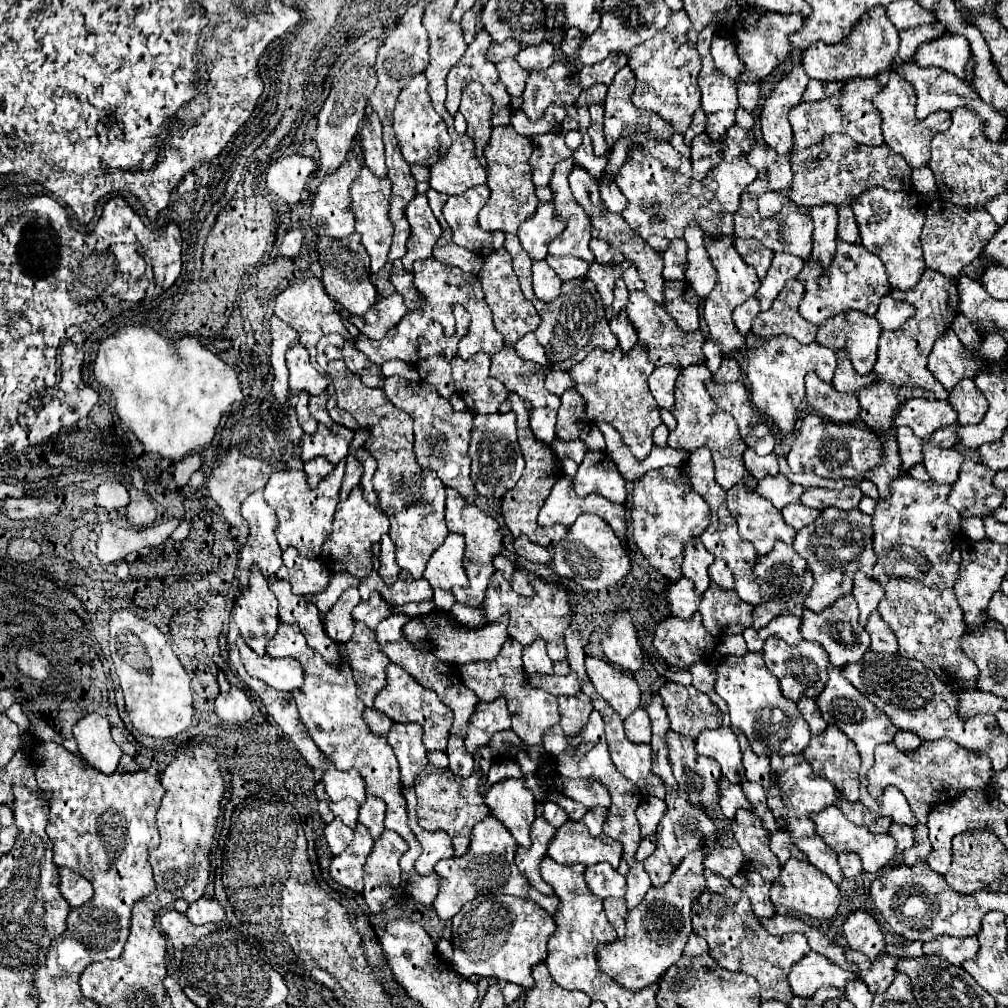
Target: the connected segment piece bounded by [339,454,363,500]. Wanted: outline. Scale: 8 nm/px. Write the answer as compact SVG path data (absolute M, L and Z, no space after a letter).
M349 454L349 456L347 456L347 468L345 468L343 486L341 486L341 492L339 492L339 498L341 498L341 500L345 500L355 486L359 486L361 474L363 474L363 466L357 462L357 458L355 458L353 454Z

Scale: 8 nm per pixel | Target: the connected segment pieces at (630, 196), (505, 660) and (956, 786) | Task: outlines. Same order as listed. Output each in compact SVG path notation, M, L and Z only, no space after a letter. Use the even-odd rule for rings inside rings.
M625 126L625 134L645 146L643 152L633 150L629 162L621 166L617 174L617 186L627 196L627 208L623 218L633 226L633 230L649 242L657 252L663 252L673 238L683 238L683 230L689 224L701 226L703 232L711 236L731 236L733 234L733 214L739 208L743 190L755 182L757 170L747 162L751 150L749 132L741 126L731 126L725 134L725 158L709 170L701 182L691 178L691 160L681 156L669 142L661 142L653 136L645 136L639 126Z
M509 638L501 652L497 654L497 658L493 660L487 660L487 662L471 662L471 664L463 664L461 666L461 678L463 678L463 684L473 690L479 700L495 700L499 696L507 698L507 706L509 706L509 712L515 720L513 728L515 732L519 732L519 736L524 738L524 742L528 746L535 746L535 744L543 744L543 734L559 724L559 712L557 712L557 698L541 688L533 688L529 686L529 680L525 676L525 670L523 670L523 662L521 662L521 650L523 646ZM533 730L533 733L530 733Z
M925 740L917 750L905 754L893 744L881 744L875 750L875 764L867 774L867 790L873 798L881 798L887 786L897 786L909 800L917 820L927 822L927 816L935 804L955 798L959 790L981 790L989 782L991 760L967 748L957 746L953 740Z

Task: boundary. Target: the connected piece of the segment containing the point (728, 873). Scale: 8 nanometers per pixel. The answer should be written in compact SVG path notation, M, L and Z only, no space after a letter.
M717 846L717 850L713 850L707 858L705 858L705 868L713 870L715 874L721 874L725 878L735 876L743 866L743 854L741 848L723 848Z

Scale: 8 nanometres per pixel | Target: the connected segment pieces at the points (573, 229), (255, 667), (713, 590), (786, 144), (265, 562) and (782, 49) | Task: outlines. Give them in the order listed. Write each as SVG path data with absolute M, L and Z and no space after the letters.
M565 158L555 166L555 174L551 178L553 188L553 202L557 208L557 214L565 218L567 228L549 244L551 256L577 256L585 262L593 262L593 252L589 250L591 240L591 218L585 214L585 210L577 204L569 190L569 174L573 170L573 160Z
M237 638L237 646L241 660L251 676L267 682L275 690L291 692L303 686L303 666L295 658L273 658L269 654L257 656L241 638Z
M711 582L703 594L699 612L703 616L703 626L717 638L723 638L729 626L731 634L743 634L743 630L753 624L753 606L741 602L735 590L721 590L715 582Z
M795 64L793 70L775 86L771 96L765 100L765 106L761 112L763 140L777 154L787 156L789 150L793 148L793 134L791 134L787 114L791 108L795 108L801 102L807 82L809 82L809 76L805 74L803 66Z
M263 490L253 492L253 494L243 502L241 514L243 514L243 518L249 522L251 534L249 534L249 540L247 540L247 544L243 546L243 552L241 552L241 558L239 558L237 580L239 580L239 588L241 588L241 590L247 590L251 566L255 564L255 566L261 570L261 574L265 574L265 578L269 578L269 576L273 576L273 574L281 568L281 564L283 564L281 554L283 554L283 552L281 552L279 542L277 542L277 538L275 538L275 530L277 530L277 514L275 514L275 510L265 502Z
M755 8L745 18L745 24L741 30L735 32L735 44L737 54L745 62L745 72L741 74L741 82L759 82L765 76L771 74L771 70L785 60L785 56L791 52L789 46L789 34L799 30L803 26L803 14L779 14Z

